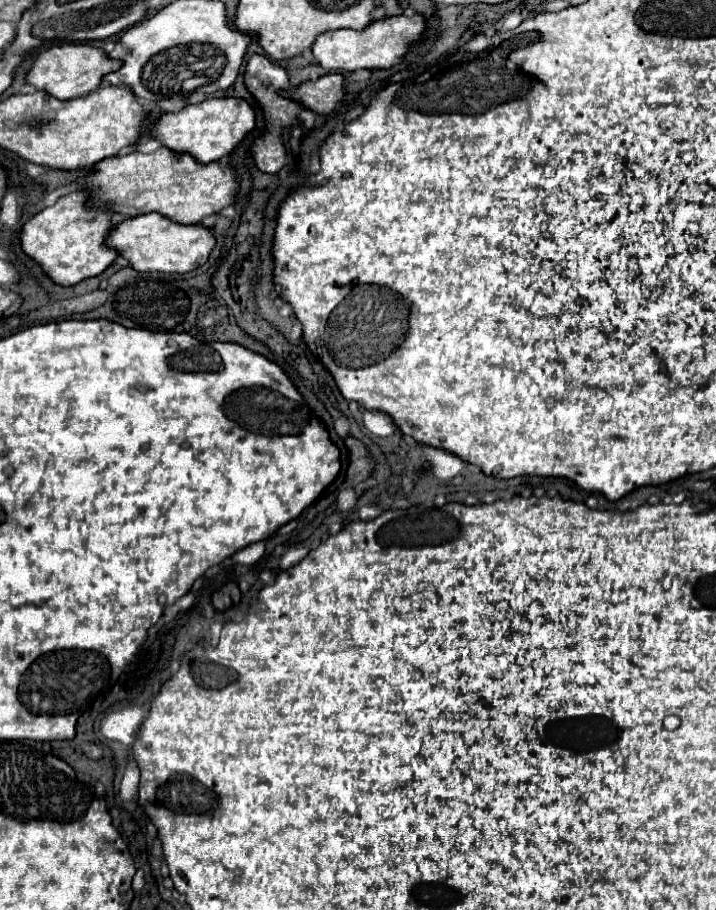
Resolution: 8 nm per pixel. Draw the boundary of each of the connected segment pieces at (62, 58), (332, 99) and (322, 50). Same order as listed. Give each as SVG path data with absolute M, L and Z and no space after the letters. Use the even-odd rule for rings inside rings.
M62 44L42 50L26 72L26 84L36 90L44 90L58 100L70 100L74 96L84 96L100 86L102 76L120 68L118 60L110 60L100 48L88 44Z
M324 74L314 82L302 82L292 94L290 90L282 90L280 94L292 98L316 114L330 114L342 100L342 90L344 78L340 74Z
M420 14L414 16L392 16L374 20L364 30L330 30L318 36L312 44L312 56L326 72L338 72L338 70L358 70L358 68L390 68L398 64L406 50L416 44L424 34L426 22Z

